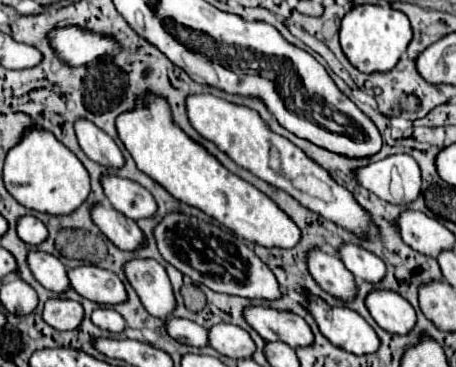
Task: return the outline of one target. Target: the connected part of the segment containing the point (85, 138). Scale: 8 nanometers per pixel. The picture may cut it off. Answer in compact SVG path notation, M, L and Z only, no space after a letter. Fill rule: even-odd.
M87 119L75 121L75 135L79 141L79 147L83 153L93 159L95 163L111 169L111 167L123 167L123 153L117 147L117 143L95 123Z

